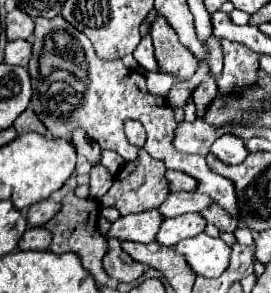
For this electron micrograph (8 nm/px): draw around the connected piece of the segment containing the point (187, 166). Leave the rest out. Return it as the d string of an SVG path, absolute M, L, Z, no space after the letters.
M62 16L58 18L36 18L32 58L28 64L28 72L32 78L32 110L40 116L48 132L56 138L70 134L74 128L84 128L92 140L100 144L104 150L118 152L124 160L134 160L138 154L138 146L132 146L124 134L124 122L128 118L140 120L146 128L146 144L144 148L152 158L158 158L170 170L180 170L198 180L198 190L212 196L224 210L230 210L236 220L242 222L242 214L238 214L238 198L234 184L228 178L214 174L206 158L194 154L180 154L172 146L176 120L172 108L166 106L162 96L154 96L146 88L144 76L132 78L132 70L128 70L122 60L106 60L102 62L94 54L92 42L86 34L78 32L70 22Z

